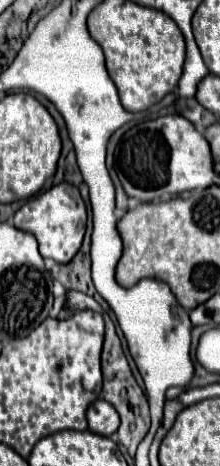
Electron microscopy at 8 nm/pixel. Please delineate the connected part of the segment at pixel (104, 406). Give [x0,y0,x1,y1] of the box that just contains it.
[87,398,119,436]

